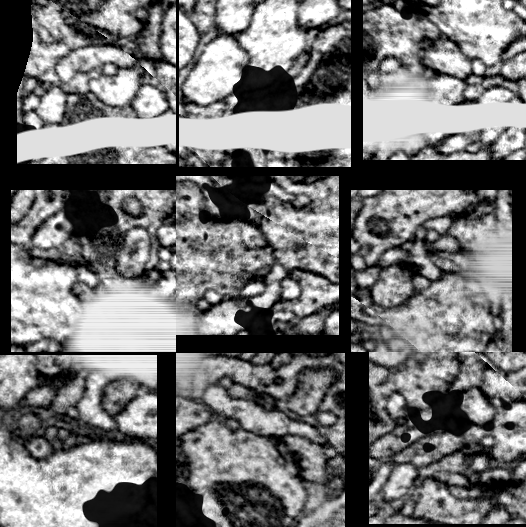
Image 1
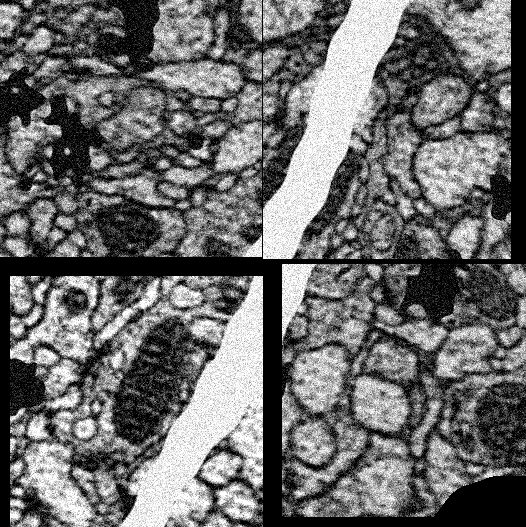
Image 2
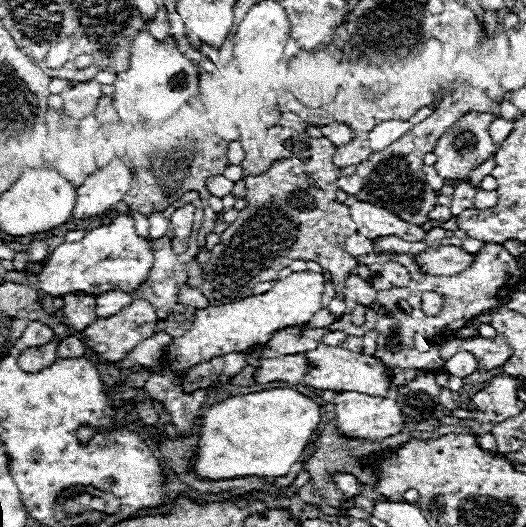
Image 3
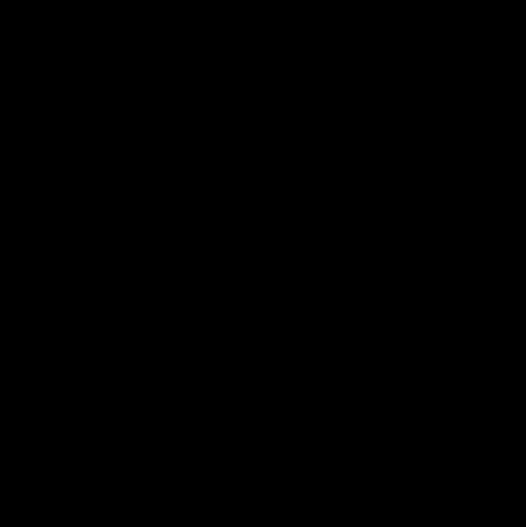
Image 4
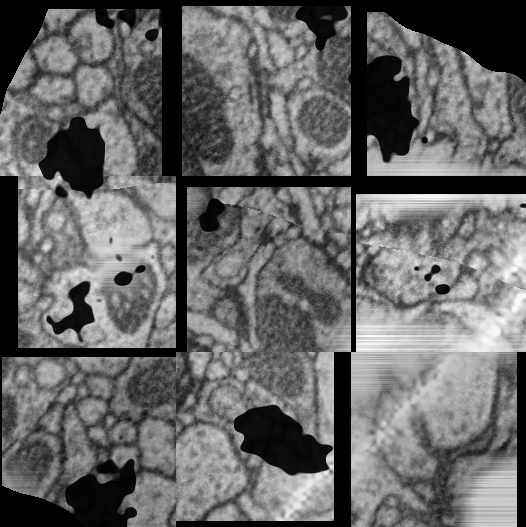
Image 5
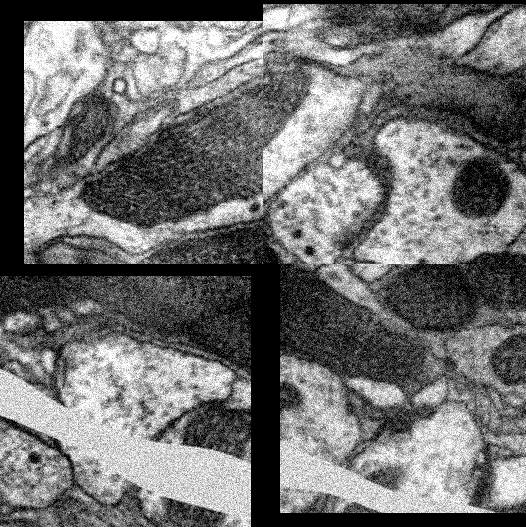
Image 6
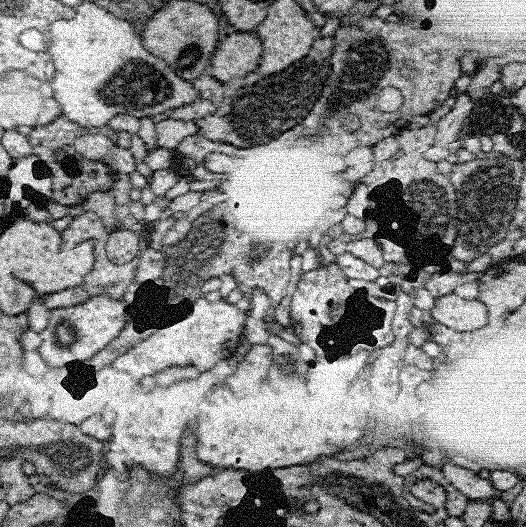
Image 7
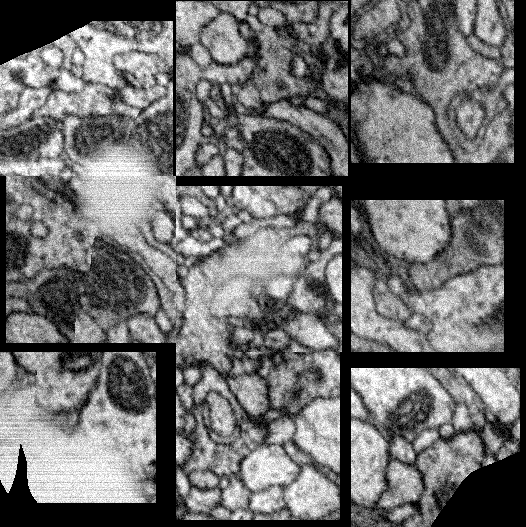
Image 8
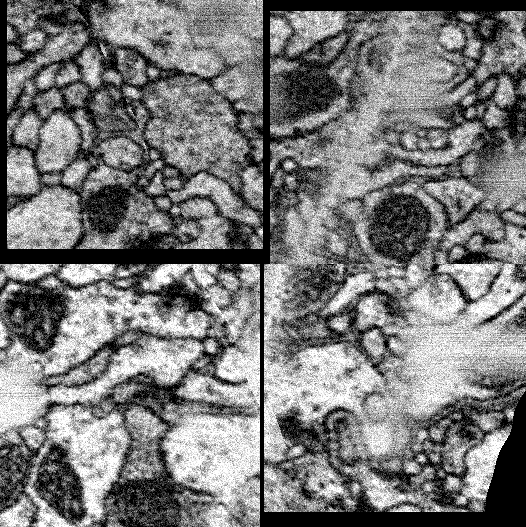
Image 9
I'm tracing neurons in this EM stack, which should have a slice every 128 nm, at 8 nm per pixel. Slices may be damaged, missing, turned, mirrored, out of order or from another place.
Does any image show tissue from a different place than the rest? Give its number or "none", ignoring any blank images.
6

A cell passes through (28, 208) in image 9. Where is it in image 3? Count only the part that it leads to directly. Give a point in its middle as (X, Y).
(112, 257)

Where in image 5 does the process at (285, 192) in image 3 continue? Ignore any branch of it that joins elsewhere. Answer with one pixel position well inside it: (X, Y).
(306, 302)

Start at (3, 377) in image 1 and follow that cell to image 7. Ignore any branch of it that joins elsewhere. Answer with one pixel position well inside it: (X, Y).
(74, 334)

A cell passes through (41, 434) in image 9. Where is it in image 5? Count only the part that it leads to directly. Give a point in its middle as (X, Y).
(386, 516)

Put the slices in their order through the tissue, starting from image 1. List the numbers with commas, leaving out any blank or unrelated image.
1, 2, 3, 5, 7, 8, 9

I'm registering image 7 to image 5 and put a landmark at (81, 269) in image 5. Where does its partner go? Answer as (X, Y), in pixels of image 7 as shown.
(123, 37)

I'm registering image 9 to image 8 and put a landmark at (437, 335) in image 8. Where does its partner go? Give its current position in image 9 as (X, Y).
(81, 414)

